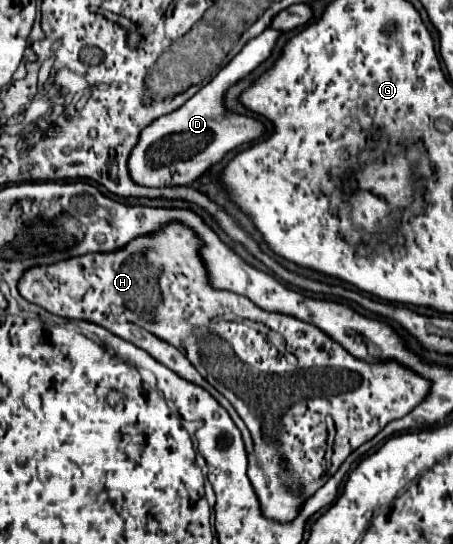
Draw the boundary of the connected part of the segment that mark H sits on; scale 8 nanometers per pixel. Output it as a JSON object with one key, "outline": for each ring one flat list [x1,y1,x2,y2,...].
{"outline":[[169,224,163,232,155,236,143,236,127,244,123,250,111,254,85,254,49,266,29,268,19,280,19,292,25,300,61,318,85,320,93,324,101,320,103,326,103,320,107,320,109,314,119,312,121,322,137,324,153,336,187,354,187,360,195,366,195,370,231,402,231,406,243,418,253,436,261,469,256,466,253,442,245,442,243,438,248,455,247,475,256,494,259,490,257,497,263,515,277,522,291,522,297,516,305,498,313,496,327,482,327,478,341,466,341,462,353,450,357,450,357,446,377,436,391,420,409,414,409,410,413,410,425,398,429,382,417,376,415,372,405,370,397,362,359,362,315,326,283,314,263,312,239,294,211,288,197,256,199,248,201,242,189,228,181,224]]}

